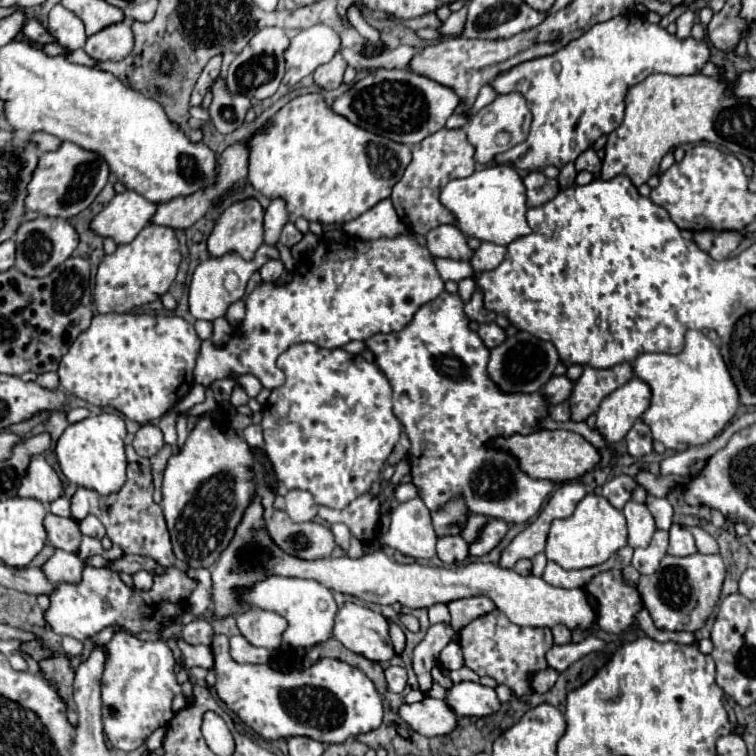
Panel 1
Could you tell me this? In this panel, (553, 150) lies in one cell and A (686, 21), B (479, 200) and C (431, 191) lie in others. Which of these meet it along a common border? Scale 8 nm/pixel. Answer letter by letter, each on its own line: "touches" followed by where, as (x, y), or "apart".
A: touches (681, 39)
B: touches (506, 163)
C: apart

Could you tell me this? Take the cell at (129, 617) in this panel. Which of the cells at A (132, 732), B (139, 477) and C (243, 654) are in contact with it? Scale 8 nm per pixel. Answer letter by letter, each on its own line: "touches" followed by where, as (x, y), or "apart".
A: touches (128, 631)
B: touches (170, 565)
C: apart

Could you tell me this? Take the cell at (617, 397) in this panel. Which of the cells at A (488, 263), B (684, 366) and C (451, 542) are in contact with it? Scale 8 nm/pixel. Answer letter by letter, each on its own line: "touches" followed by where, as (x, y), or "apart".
A: apart
B: touches (649, 389)
C: apart

